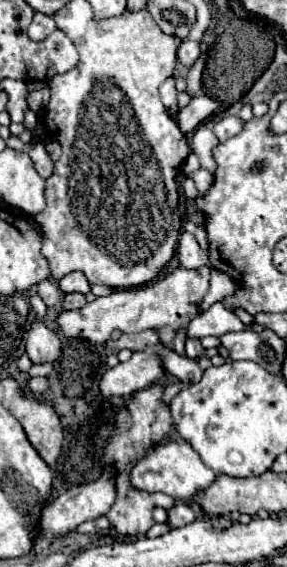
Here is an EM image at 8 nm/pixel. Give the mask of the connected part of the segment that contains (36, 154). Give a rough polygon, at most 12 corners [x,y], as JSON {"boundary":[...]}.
{"boundary":[[41,141],[29,147],[37,173],[53,175],[53,161]]}

